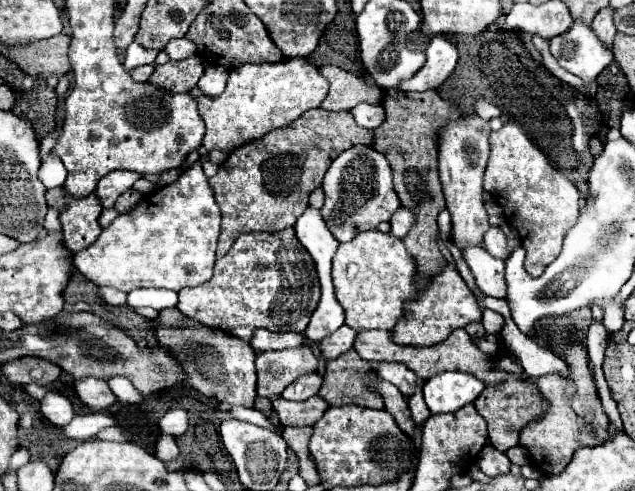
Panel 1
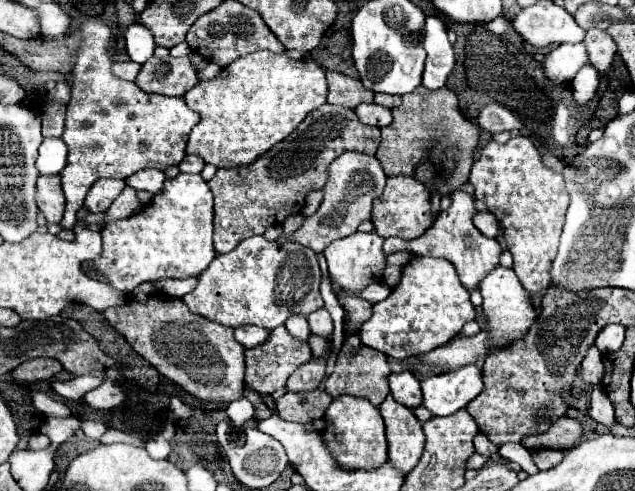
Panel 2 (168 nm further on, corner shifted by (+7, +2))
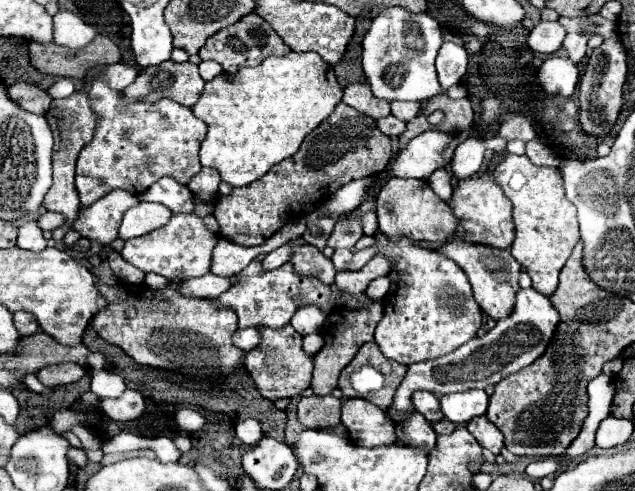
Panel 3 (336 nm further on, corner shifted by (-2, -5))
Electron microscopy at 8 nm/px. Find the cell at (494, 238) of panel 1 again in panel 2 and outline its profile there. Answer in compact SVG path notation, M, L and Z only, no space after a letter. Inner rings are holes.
M477 211L475 217L473 217L473 223L489 239L495 239L499 235L499 221L493 213L479 213Z

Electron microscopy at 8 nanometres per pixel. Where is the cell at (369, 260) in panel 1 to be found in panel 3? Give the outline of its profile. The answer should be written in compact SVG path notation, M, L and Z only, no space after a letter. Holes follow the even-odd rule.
M334 250L334 254L332 254L332 262L334 262L336 270L346 270L350 260L352 260L352 252L350 250Z

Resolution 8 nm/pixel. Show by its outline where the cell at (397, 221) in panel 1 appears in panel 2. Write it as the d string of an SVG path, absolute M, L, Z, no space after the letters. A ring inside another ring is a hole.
M389 177L387 187L383 191L383 197L375 201L375 213L371 217L375 225L375 233L381 237L401 237L401 239L415 239L425 233L425 229L431 227L433 223L433 211L429 203L429 193L423 183L415 181L413 177Z

